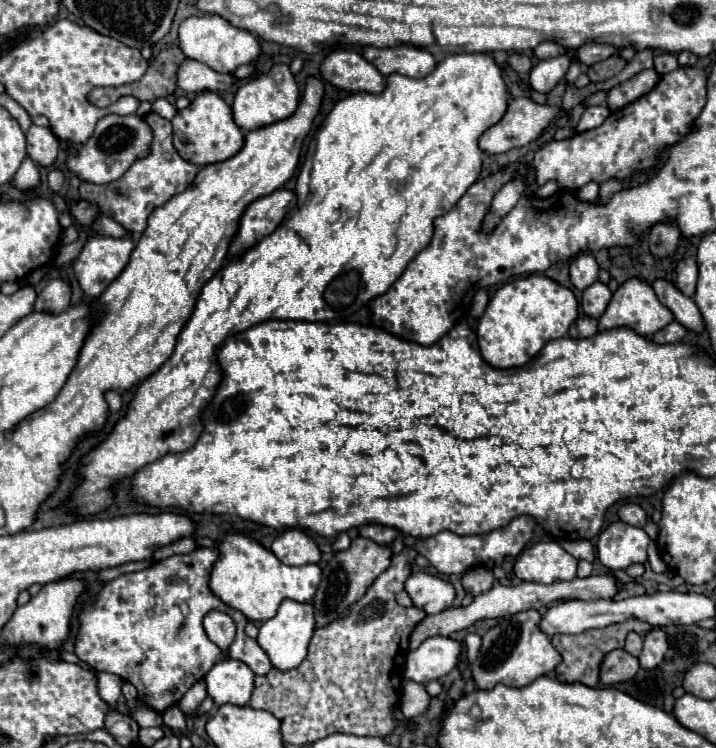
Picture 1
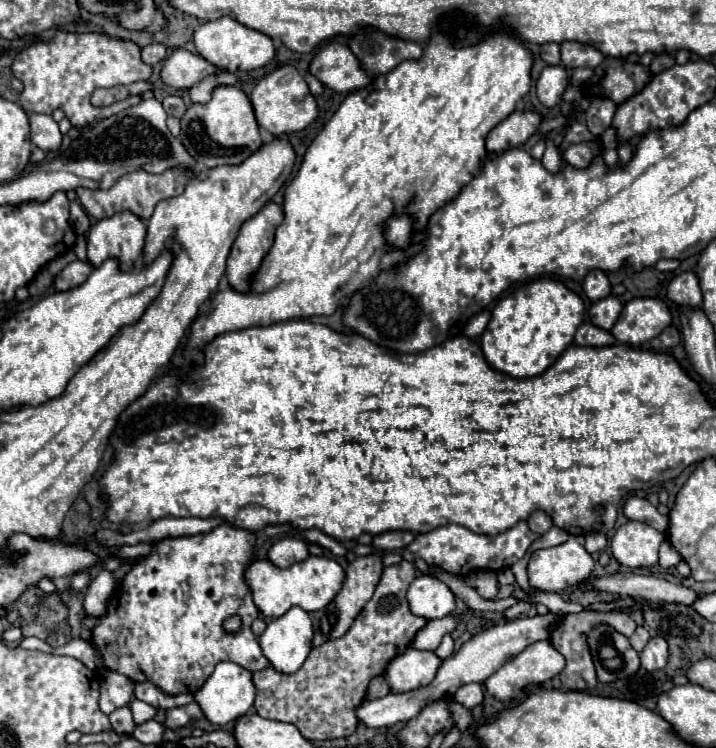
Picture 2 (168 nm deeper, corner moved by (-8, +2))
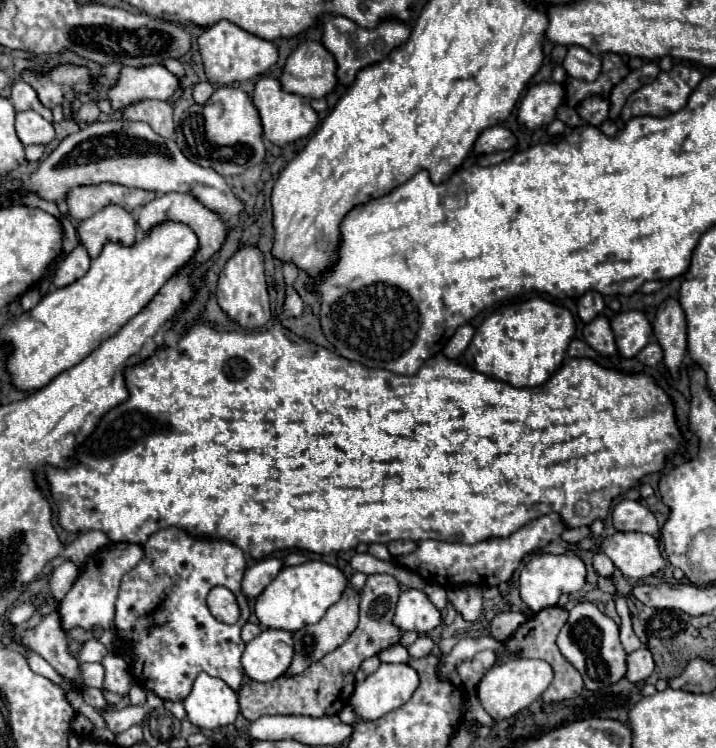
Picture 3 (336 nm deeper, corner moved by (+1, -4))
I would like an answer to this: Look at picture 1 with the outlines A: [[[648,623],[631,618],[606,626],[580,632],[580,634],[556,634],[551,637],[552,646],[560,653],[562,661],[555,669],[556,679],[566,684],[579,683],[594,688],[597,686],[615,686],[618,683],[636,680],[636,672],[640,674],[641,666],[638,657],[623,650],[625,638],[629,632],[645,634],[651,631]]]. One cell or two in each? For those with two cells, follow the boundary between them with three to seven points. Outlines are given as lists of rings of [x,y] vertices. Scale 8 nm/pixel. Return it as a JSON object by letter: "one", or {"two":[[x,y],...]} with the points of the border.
{"A":{"two":[[622,649],[620,647],[612,649],[601,660],[598,670],[600,685]]}}

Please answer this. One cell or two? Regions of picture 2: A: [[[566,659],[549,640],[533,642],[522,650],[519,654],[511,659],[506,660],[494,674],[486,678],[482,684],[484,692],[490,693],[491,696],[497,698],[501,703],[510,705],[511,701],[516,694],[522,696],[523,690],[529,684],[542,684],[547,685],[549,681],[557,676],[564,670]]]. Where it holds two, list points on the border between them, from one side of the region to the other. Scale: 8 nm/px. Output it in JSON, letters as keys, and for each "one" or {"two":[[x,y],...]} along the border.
{"A":"one"}

